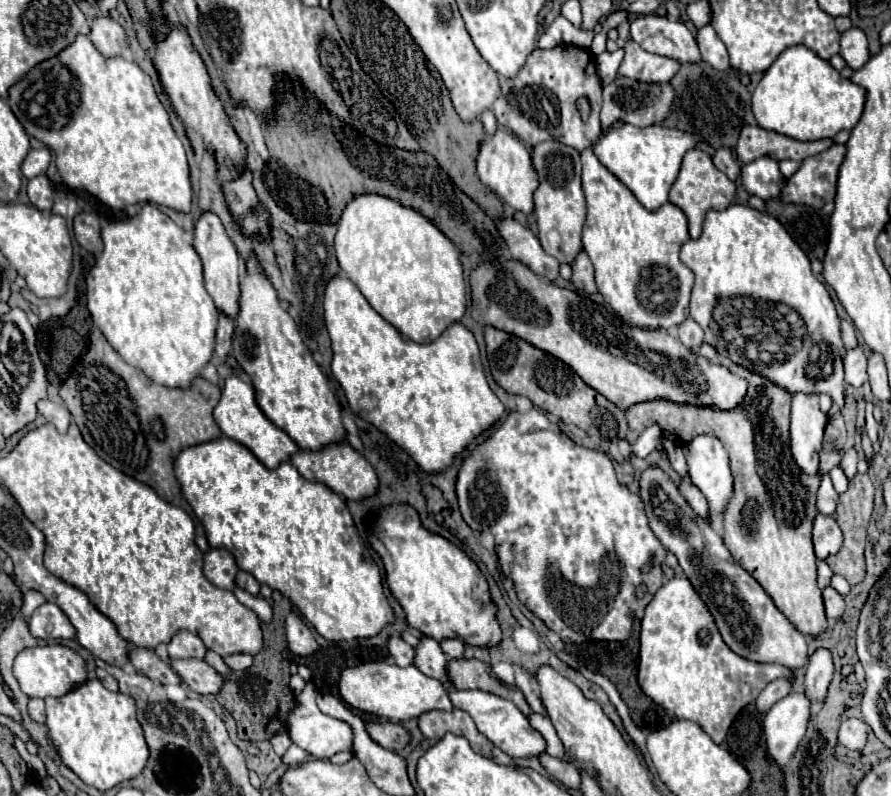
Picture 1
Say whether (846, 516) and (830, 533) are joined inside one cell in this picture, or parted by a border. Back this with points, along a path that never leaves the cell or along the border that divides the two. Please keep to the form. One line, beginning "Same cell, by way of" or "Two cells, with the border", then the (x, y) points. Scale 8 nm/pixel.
Two cells, with the border (825, 560), (830, 555), (838, 553), (843, 545), (842, 530), (833, 515)

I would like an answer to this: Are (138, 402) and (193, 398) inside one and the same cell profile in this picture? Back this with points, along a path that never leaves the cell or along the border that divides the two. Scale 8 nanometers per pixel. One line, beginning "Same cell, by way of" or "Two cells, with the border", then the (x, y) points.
Same cell, by way of (165, 410)

